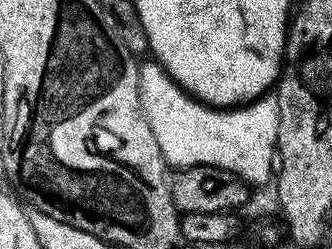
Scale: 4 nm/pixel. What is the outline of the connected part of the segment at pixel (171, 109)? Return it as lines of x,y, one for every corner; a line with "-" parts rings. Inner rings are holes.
150,60
139,63
139,94
141,108
148,119
154,138
162,150
165,162
183,168
186,166
214,165
232,170
250,186
267,182
270,172
274,170
276,160
276,142
278,116
280,112
275,99
259,98
242,107
211,107
192,98
183,87
177,85
159,61

